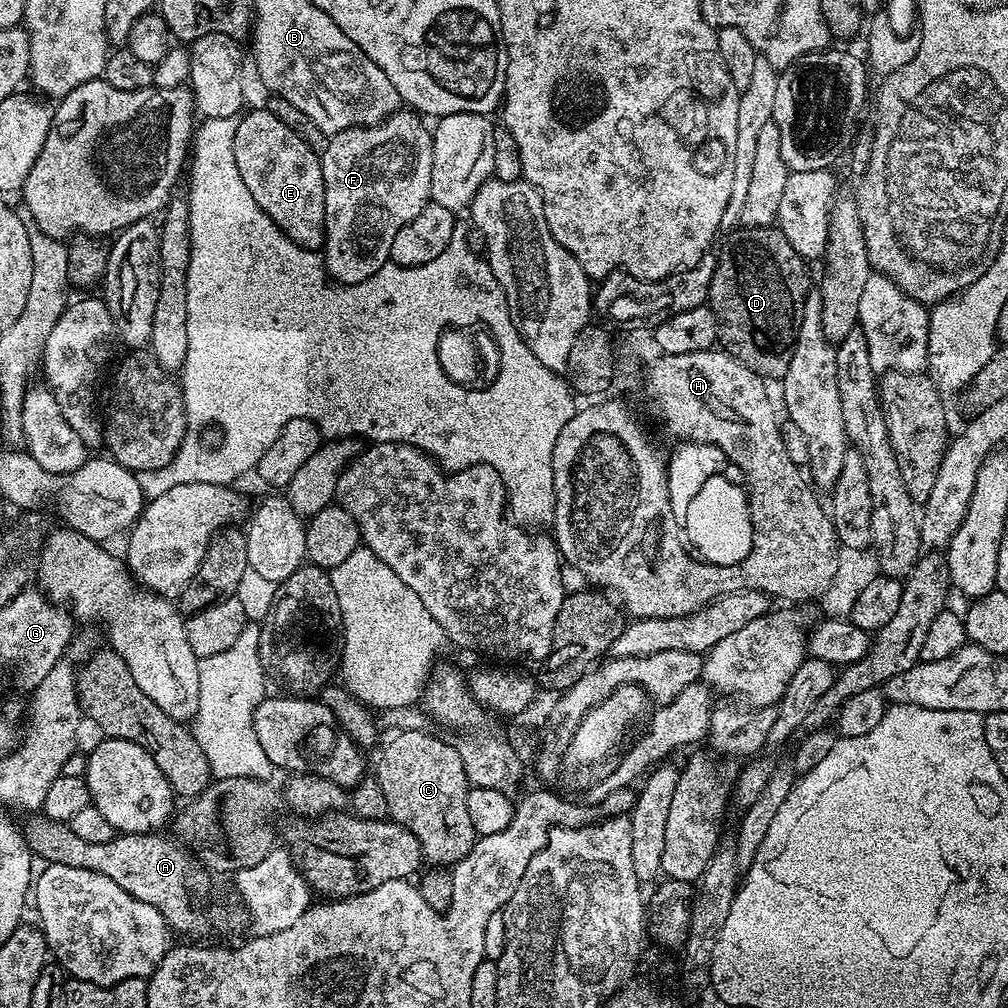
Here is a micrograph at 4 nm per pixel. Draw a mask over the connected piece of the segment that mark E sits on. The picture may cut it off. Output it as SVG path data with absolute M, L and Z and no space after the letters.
M258 106L253 112L245 111L236 120L234 130L234 162L246 190L254 194L254 202L279 226L292 241L303 248L320 250L324 247L324 219L326 218L326 186L322 178L321 155L315 153L307 142L291 129L290 126L276 118L264 106Z

